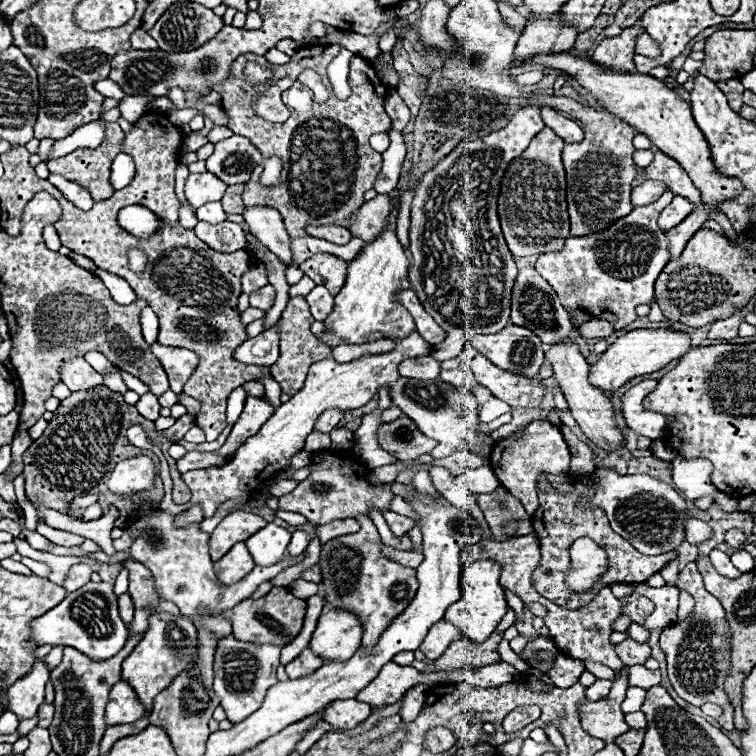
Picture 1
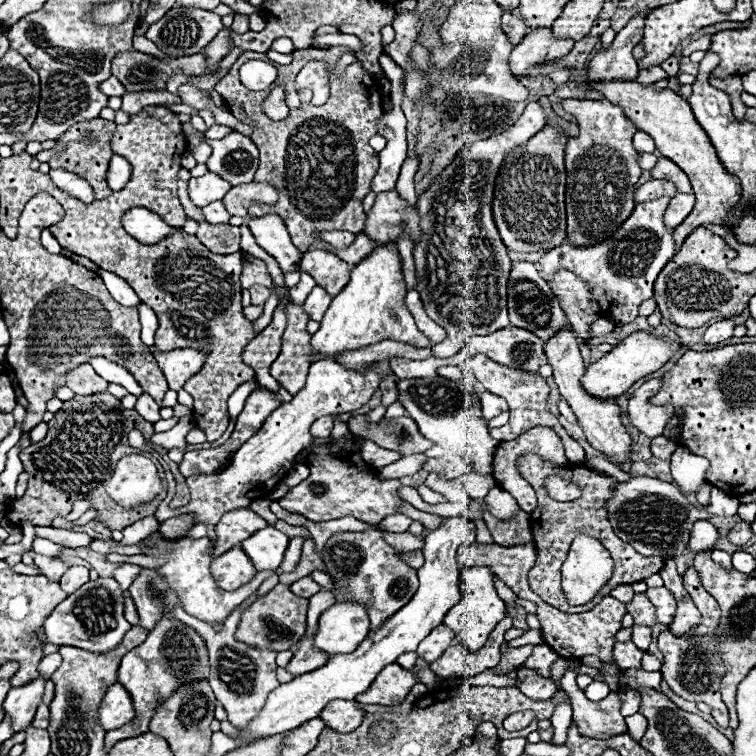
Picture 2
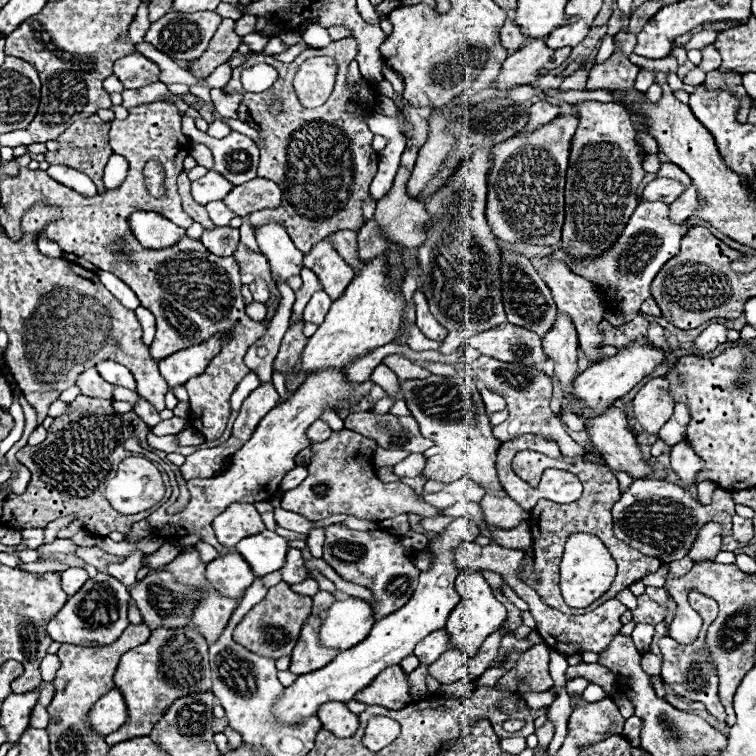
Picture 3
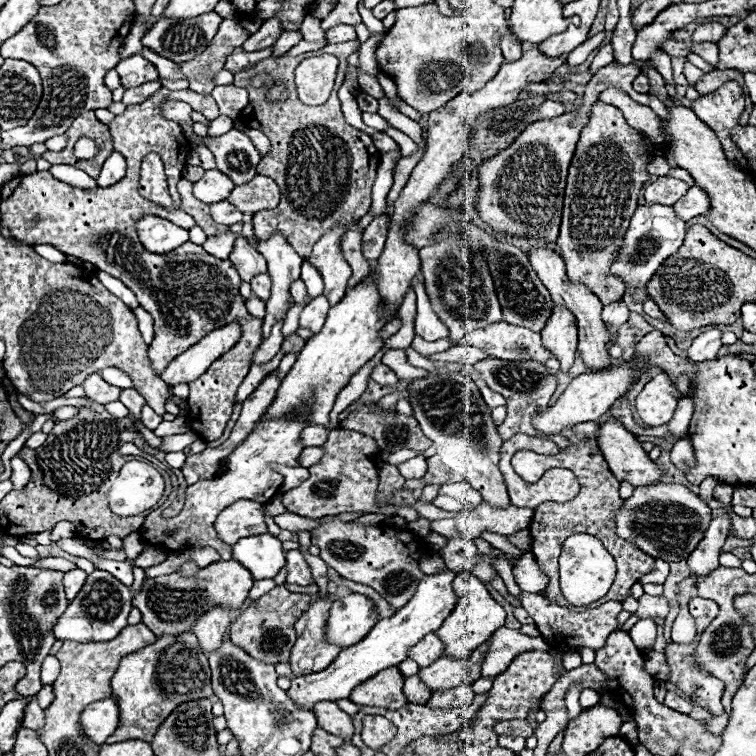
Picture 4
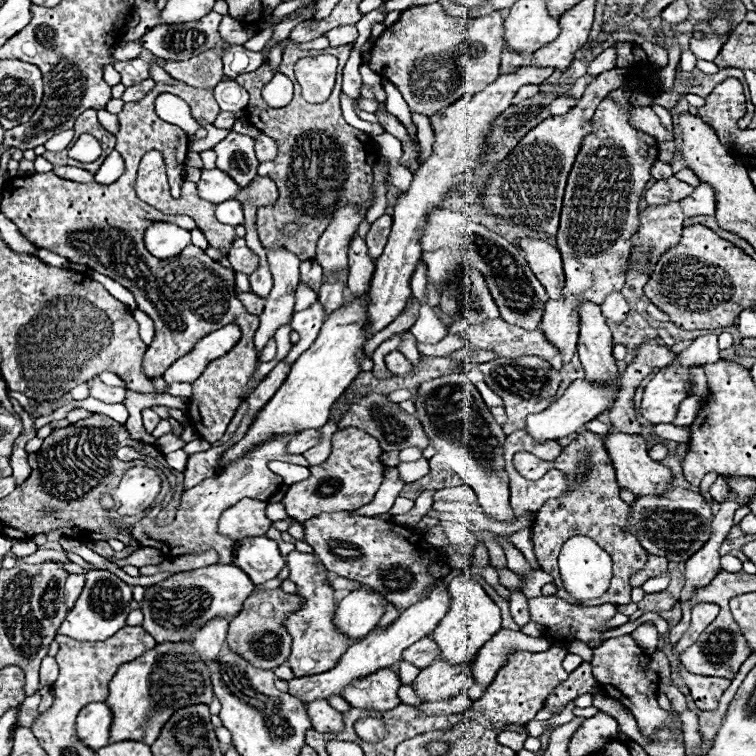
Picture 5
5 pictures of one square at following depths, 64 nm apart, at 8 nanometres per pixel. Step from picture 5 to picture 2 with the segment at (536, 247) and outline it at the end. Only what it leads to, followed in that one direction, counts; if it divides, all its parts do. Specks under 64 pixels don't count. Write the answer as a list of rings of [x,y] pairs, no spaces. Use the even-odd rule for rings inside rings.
[[[558,270],[550,280],[550,286],[564,314],[568,314],[572,330],[584,344],[588,344],[588,340],[592,338],[590,326],[592,322],[596,322],[596,318],[600,318],[600,308],[596,306],[596,302],[592,302],[586,282],[582,278],[576,278],[576,274],[568,270]]]

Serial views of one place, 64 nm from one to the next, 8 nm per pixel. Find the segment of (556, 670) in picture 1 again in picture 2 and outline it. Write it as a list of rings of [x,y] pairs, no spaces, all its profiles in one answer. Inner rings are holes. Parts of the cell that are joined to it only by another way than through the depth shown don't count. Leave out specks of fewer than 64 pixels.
[[[567,660],[568,667],[560,680],[562,689],[569,695],[572,706],[572,720],[578,726],[580,734],[586,738],[608,740],[616,734],[626,732],[624,716],[620,714],[620,692],[610,692],[600,702],[590,702],[584,692],[576,686],[578,673],[574,668],[580,662]]]

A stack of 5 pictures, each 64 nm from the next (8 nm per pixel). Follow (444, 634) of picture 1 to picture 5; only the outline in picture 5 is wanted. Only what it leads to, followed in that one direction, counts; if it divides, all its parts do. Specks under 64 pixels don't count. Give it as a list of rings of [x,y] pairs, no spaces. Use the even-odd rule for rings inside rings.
[[[426,636],[420,642],[414,642],[412,646],[408,646],[408,650],[404,650],[402,654],[402,660],[422,670],[422,668],[428,668],[432,662],[436,662],[438,656],[440,656],[438,646],[434,644],[432,638]]]

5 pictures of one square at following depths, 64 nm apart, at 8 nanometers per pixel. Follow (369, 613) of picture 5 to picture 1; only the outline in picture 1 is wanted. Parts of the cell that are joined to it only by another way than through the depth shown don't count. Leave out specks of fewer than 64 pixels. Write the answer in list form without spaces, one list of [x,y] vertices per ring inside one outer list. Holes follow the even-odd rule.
[[[326,610],[318,618],[318,628],[310,640],[314,654],[326,662],[348,660],[362,644],[364,628],[350,610]]]

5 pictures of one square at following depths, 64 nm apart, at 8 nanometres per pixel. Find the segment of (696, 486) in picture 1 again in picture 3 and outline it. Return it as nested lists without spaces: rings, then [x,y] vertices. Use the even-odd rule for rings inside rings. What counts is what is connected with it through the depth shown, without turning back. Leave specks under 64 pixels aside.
[[[682,440],[676,446],[672,446],[672,450],[670,450],[670,462],[672,462],[672,470],[680,476],[680,480],[688,482],[688,484],[694,484],[696,474],[704,466],[704,462],[700,460],[700,456],[694,454],[694,450],[688,446],[686,440]]]

